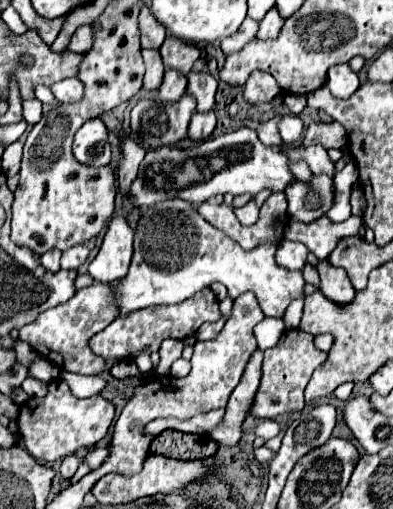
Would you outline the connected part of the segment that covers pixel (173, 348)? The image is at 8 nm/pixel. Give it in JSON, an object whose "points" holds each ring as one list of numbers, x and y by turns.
{"points":[[164,340,160,346,160,364,154,368,154,372,158,376,166,376,170,372,170,366,174,360,178,360,182,356,182,342,178,340]]}

